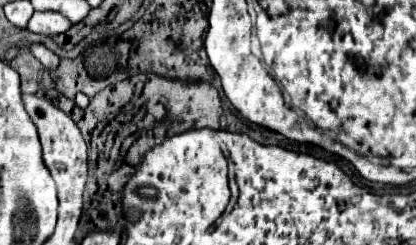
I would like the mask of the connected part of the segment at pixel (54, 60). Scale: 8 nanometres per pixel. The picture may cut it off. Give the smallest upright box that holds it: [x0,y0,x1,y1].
[31,44,59,70]

